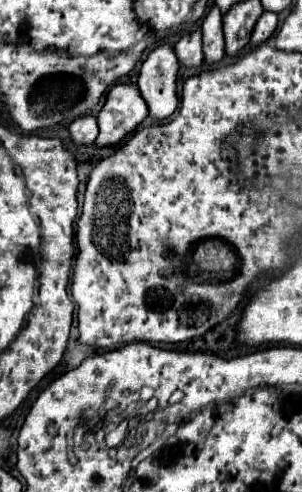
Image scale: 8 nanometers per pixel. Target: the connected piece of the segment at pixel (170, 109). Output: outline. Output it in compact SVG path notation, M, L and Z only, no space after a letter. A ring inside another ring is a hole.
M162 44L154 48L140 68L138 88L146 98L150 116L156 120L166 120L178 108L176 96L176 74L180 62L172 46Z

